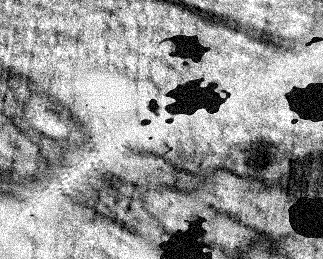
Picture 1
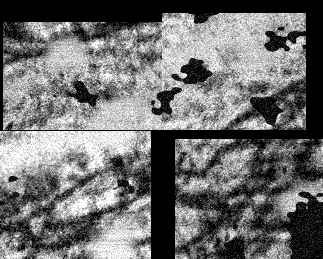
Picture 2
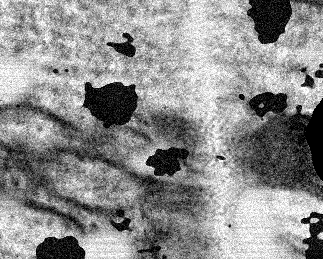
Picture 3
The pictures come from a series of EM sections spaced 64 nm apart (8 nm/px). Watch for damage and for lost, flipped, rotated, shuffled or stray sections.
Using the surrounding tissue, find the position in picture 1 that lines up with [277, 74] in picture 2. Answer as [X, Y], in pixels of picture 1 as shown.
[21, 60]

